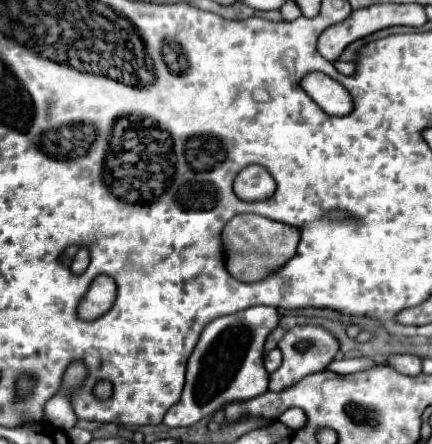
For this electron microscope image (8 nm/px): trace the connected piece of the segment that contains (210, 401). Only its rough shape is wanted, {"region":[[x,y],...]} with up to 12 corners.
{"region":[[274,307],[214,319],[182,397],[164,415],[188,427],[268,391],[262,351]]}

